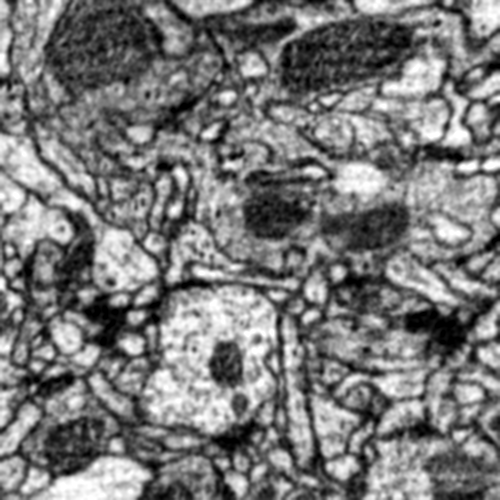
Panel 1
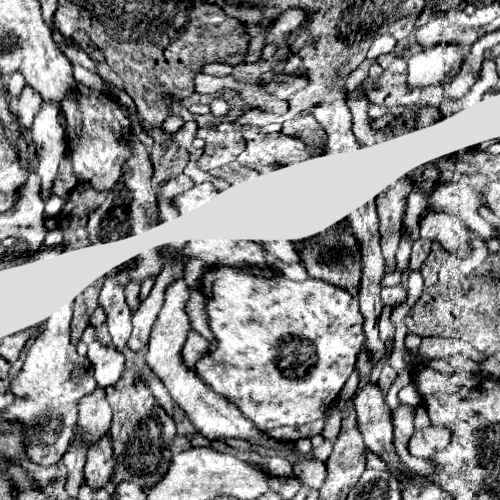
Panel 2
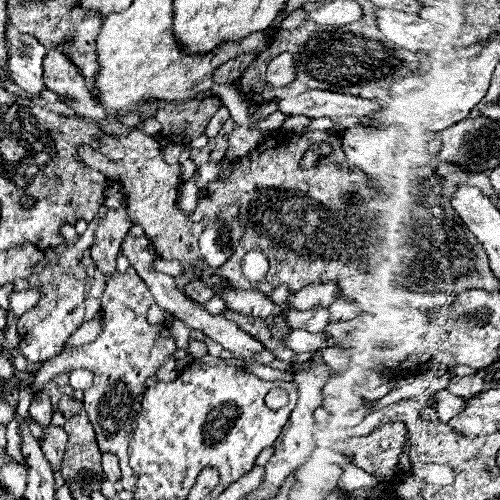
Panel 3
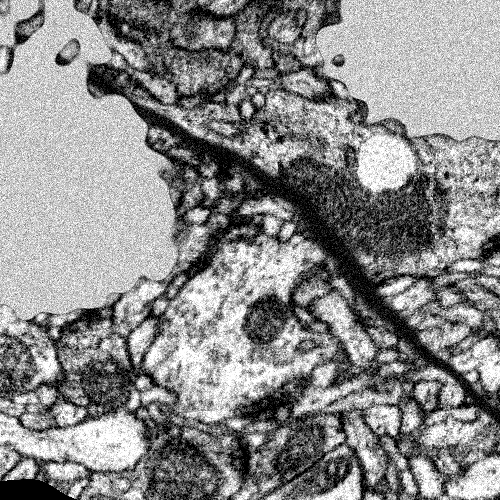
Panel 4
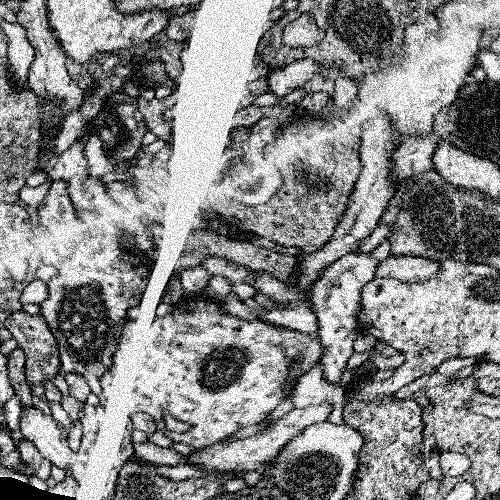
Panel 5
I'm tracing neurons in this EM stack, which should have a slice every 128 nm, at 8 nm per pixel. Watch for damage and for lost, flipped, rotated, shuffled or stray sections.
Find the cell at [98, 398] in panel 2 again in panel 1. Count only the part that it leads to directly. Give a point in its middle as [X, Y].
[28, 416]

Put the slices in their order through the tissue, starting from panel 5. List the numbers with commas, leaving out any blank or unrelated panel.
5, 3, 4, 1, 2

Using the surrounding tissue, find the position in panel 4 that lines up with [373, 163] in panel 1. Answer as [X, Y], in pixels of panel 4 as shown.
[399, 147]

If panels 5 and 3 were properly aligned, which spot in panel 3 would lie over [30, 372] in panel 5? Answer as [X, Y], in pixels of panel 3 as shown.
[68, 470]

